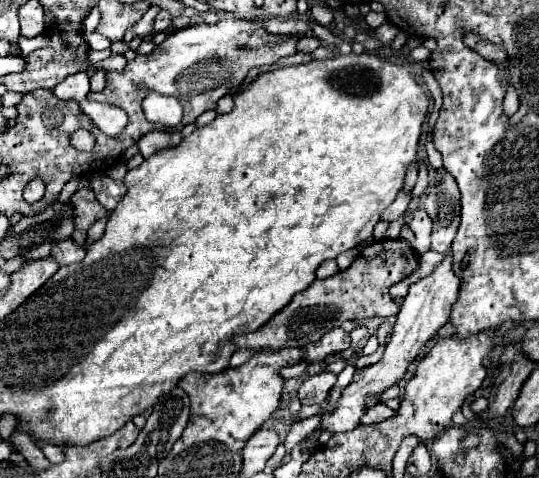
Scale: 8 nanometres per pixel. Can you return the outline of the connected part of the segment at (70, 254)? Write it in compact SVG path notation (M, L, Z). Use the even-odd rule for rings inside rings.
M71 238L55 242L53 250L51 250L51 258L57 260L59 266L67 266L67 264L75 264L81 262L85 258L85 248L77 246Z

